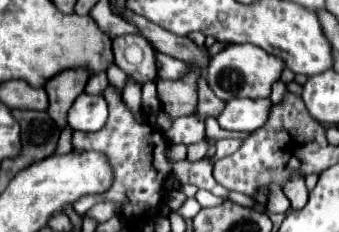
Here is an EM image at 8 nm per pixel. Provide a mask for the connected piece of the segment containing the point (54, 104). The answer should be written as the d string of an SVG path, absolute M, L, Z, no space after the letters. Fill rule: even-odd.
M66 69L54 75L50 81L46 81L44 89L48 91L50 107L48 115L60 125L60 129L66 125L66 113L76 101L78 95L84 93L84 87L88 83L88 69Z

